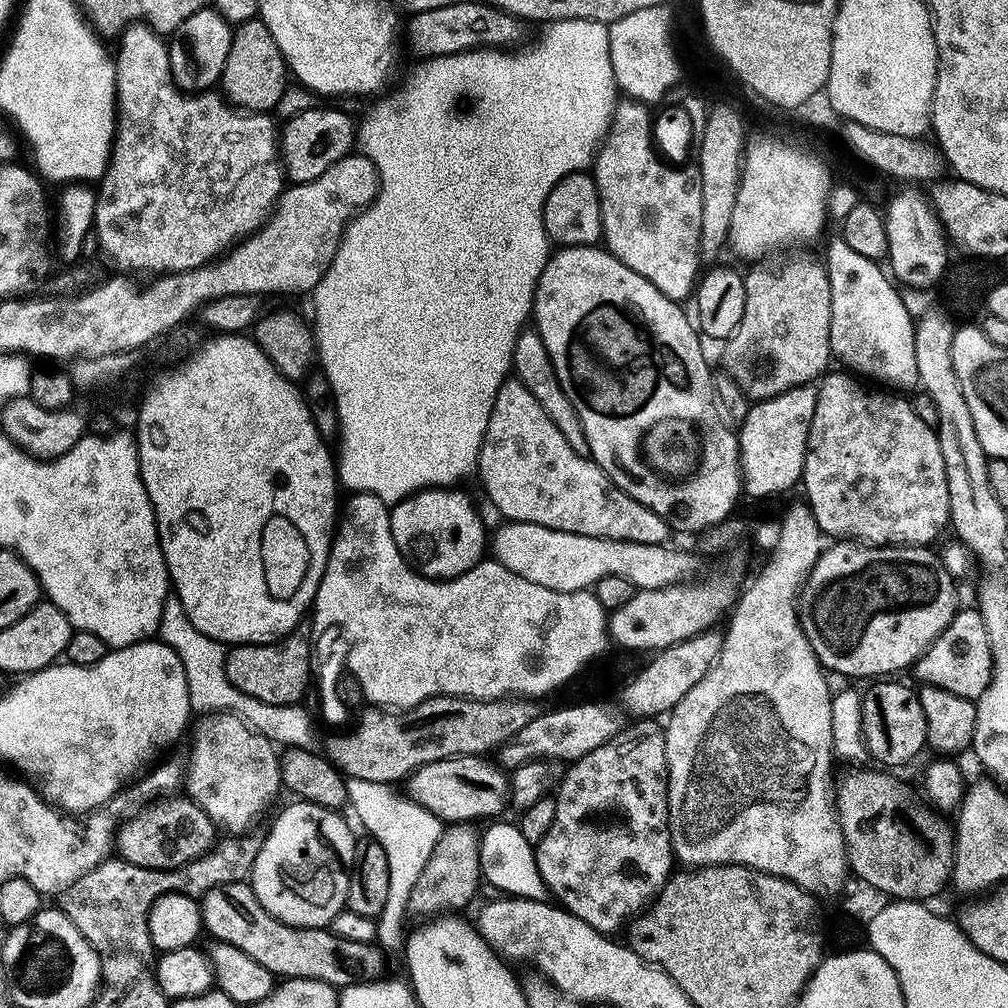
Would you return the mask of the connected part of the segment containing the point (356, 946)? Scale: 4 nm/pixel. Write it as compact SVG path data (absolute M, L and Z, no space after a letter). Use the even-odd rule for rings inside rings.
M233 882L224 887L210 889L199 898L200 913L204 923L203 931L209 932L209 937L230 942L230 946L238 946L242 954L250 954L254 962L266 966L273 977L294 979L316 979L323 983L330 983L335 986L347 986L363 981L365 978L376 978L381 975L384 968L384 956L379 952L381 949L375 943L350 942L337 936L327 927L322 928L292 928L286 922L271 916L258 902L251 883Z

